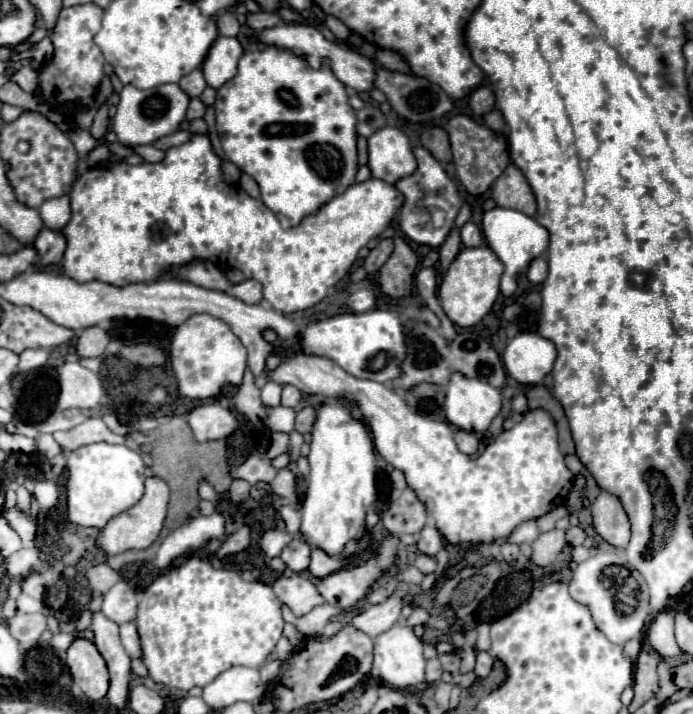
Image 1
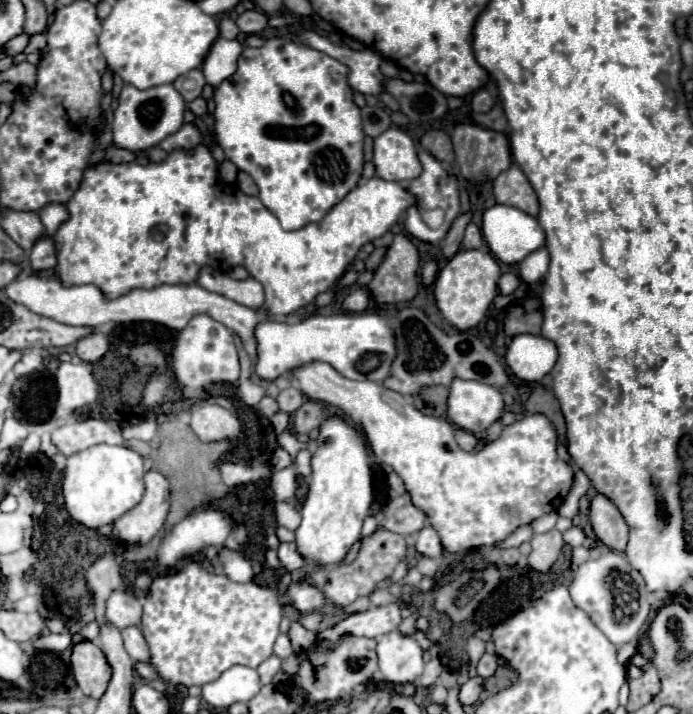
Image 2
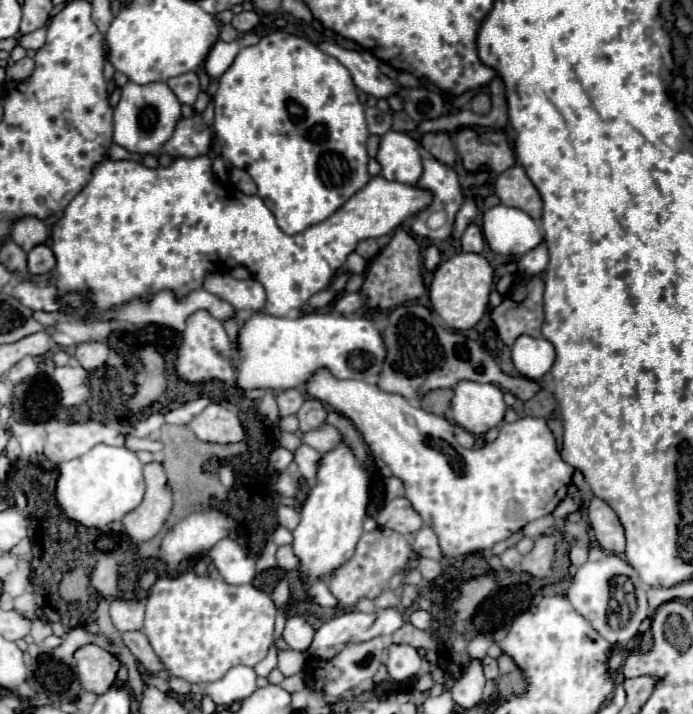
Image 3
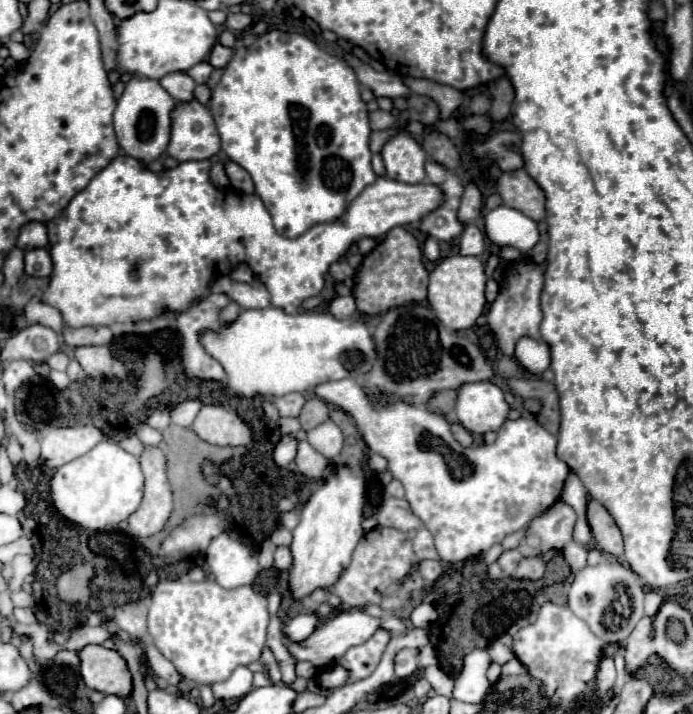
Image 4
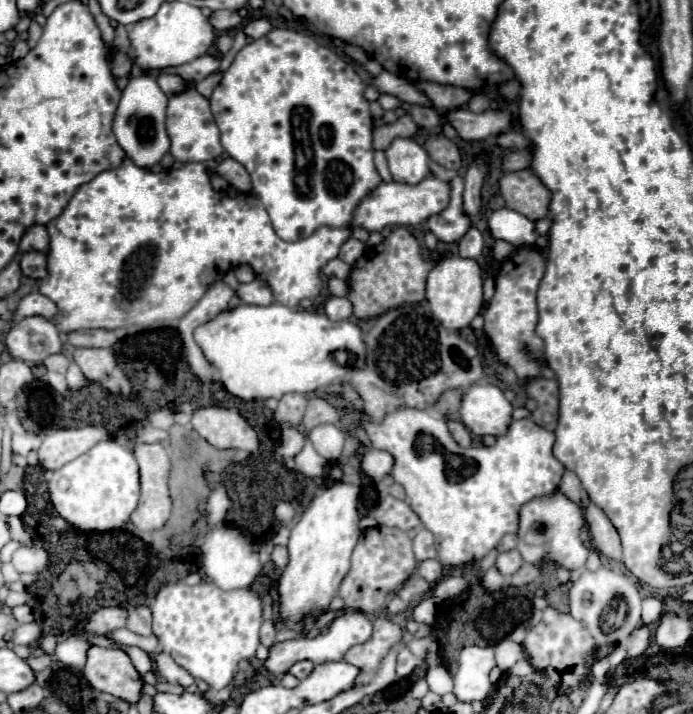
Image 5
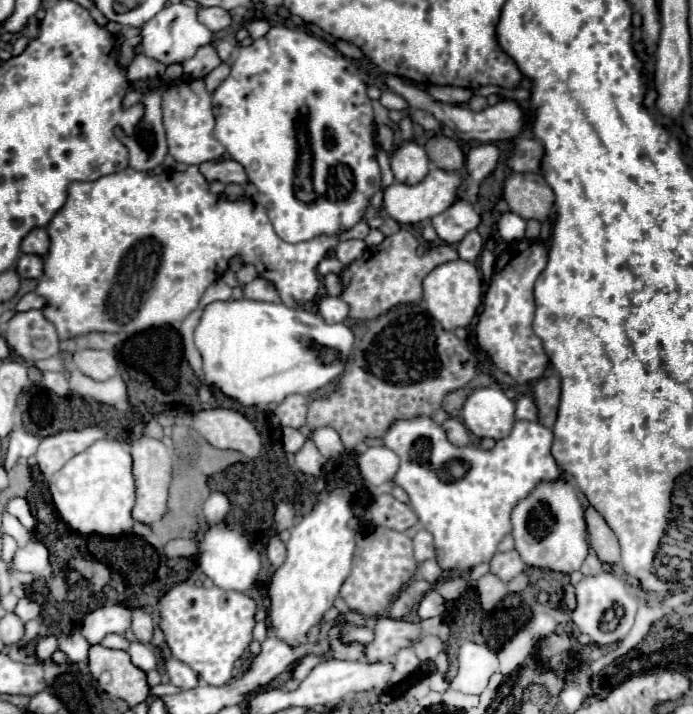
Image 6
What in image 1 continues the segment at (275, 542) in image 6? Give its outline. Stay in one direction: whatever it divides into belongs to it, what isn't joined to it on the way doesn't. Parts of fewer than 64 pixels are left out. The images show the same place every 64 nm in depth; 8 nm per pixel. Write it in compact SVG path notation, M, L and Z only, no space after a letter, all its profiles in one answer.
M294 538L284 550L282 550L282 556L280 556L286 566L294 572L302 572L302 570L308 570L308 564L310 564L310 544L304 542L302 538Z

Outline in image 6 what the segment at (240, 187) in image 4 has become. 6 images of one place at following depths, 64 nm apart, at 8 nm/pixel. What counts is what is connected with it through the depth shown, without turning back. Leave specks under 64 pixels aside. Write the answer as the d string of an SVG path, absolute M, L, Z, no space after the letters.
M220 160L220 162L204 162L200 164L200 172L208 182L220 180L224 184L240 184L246 186L248 176L244 172L244 166L236 160Z

